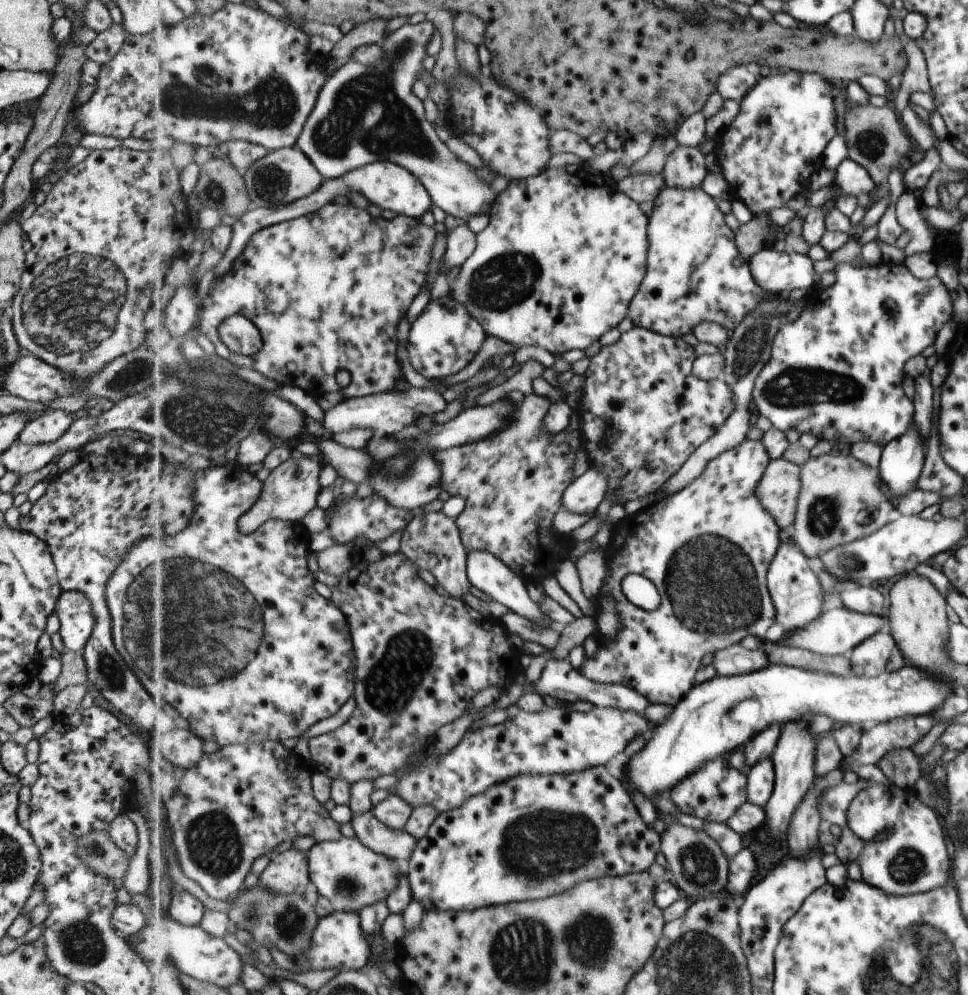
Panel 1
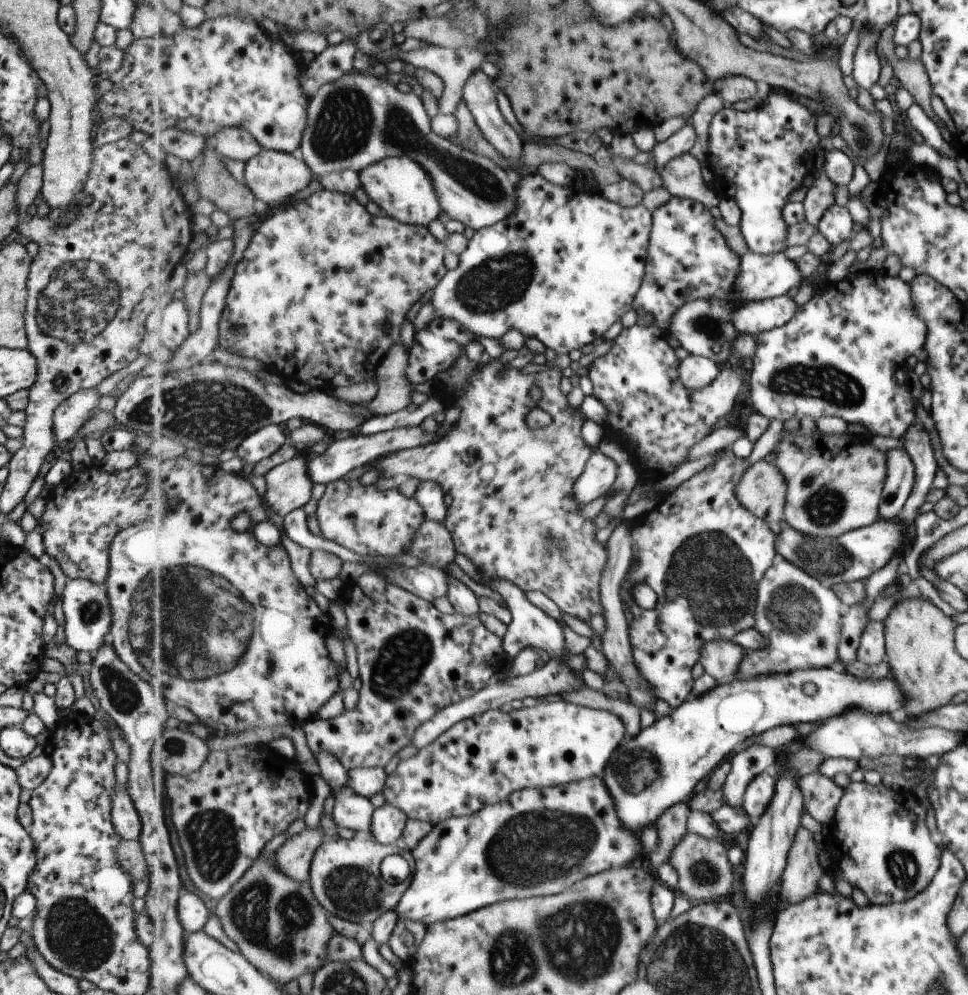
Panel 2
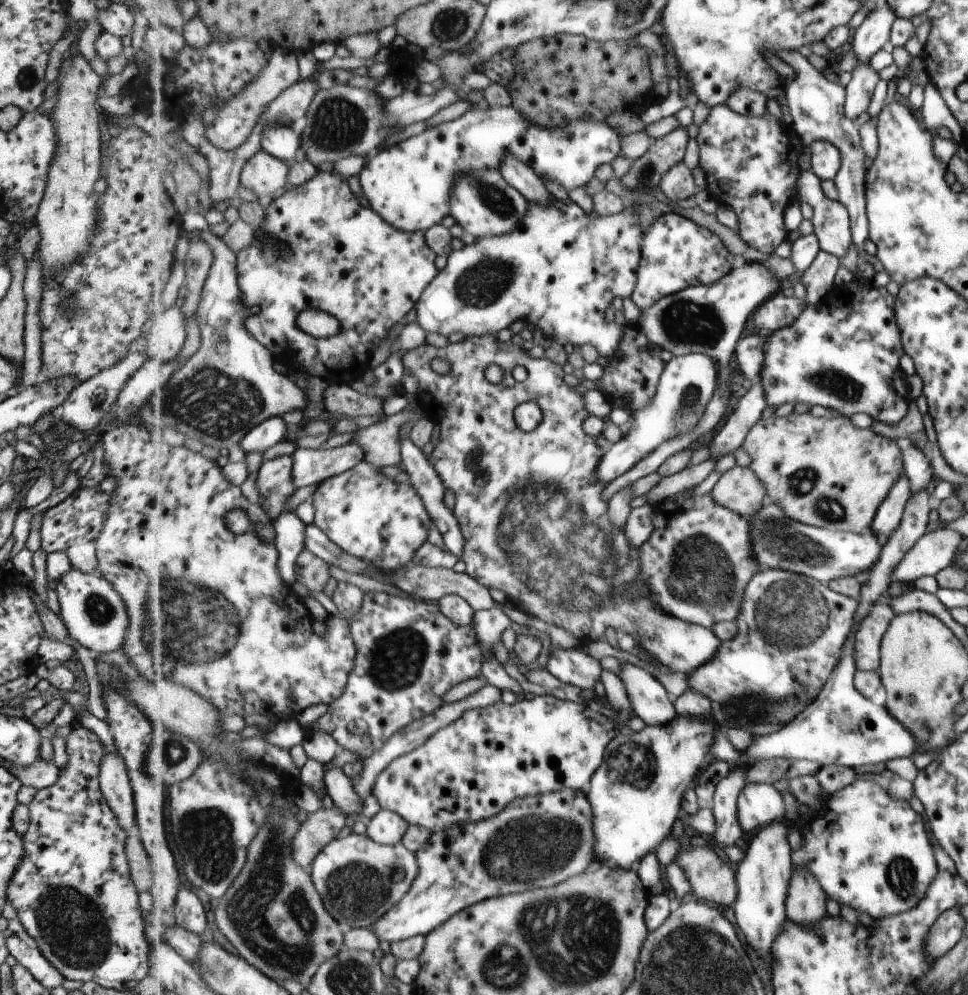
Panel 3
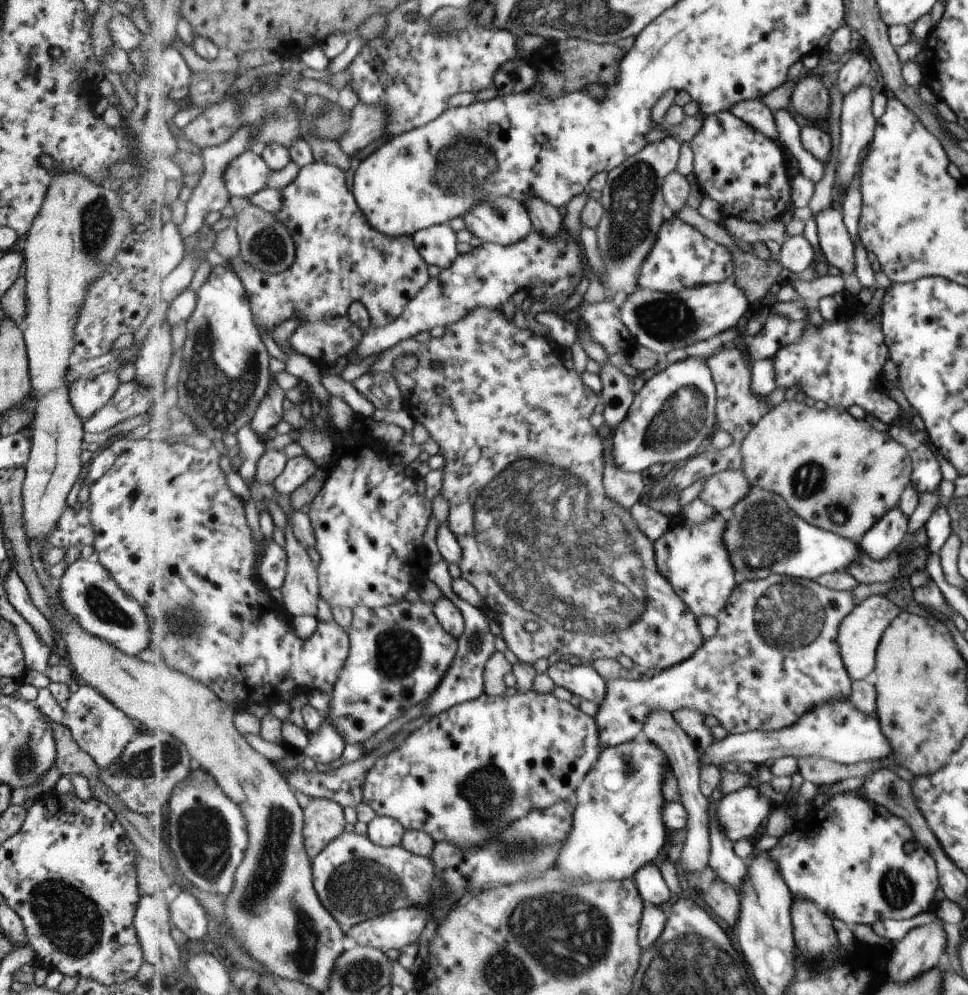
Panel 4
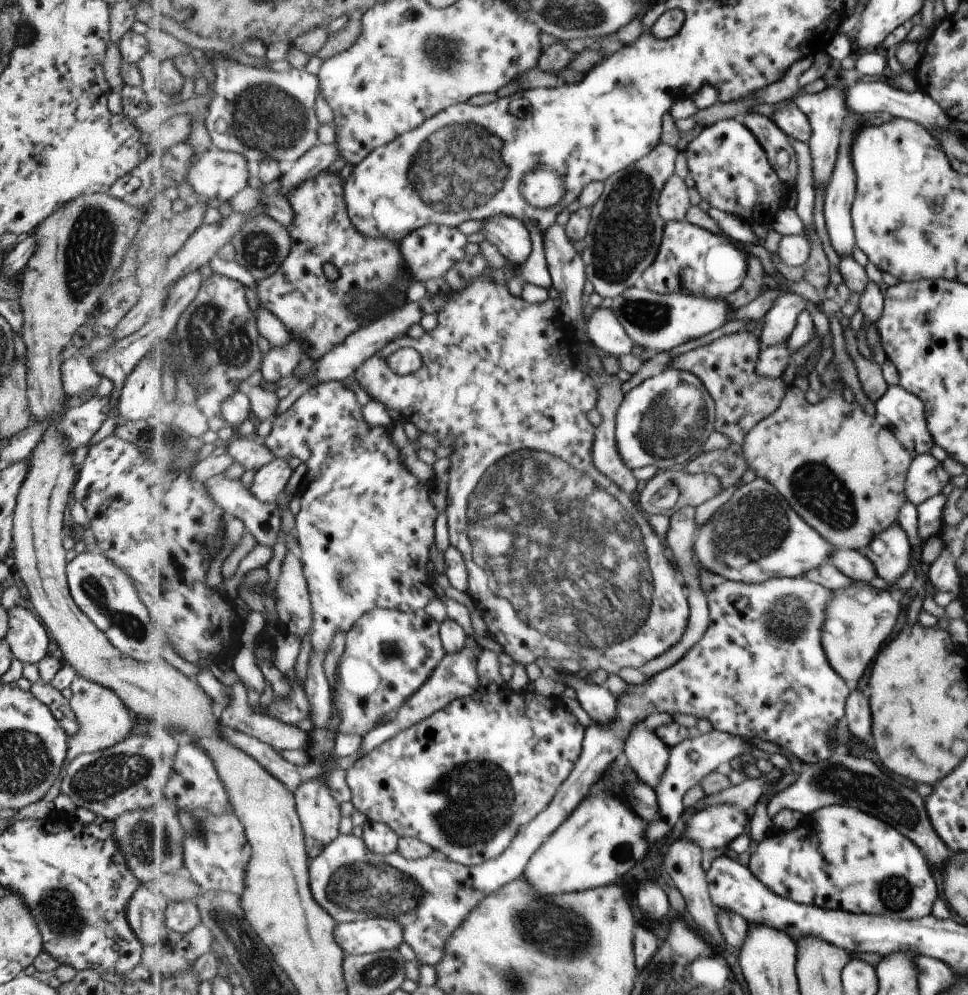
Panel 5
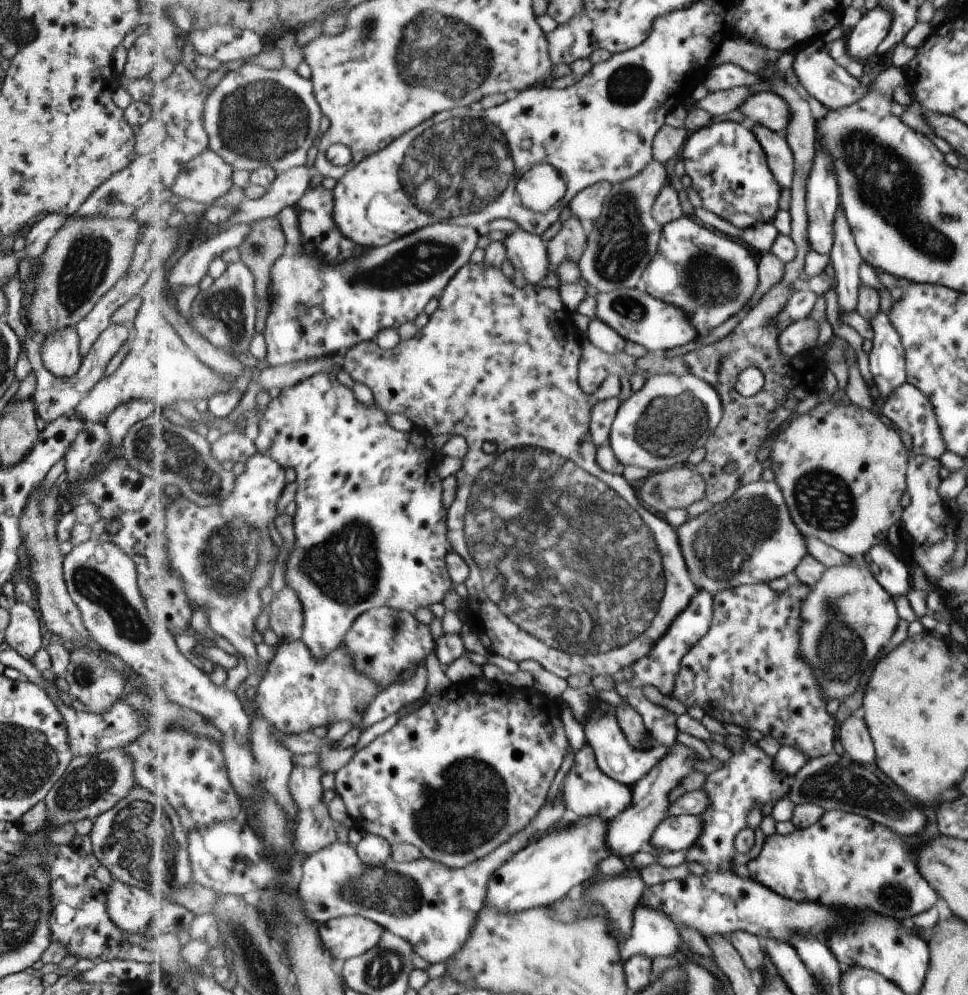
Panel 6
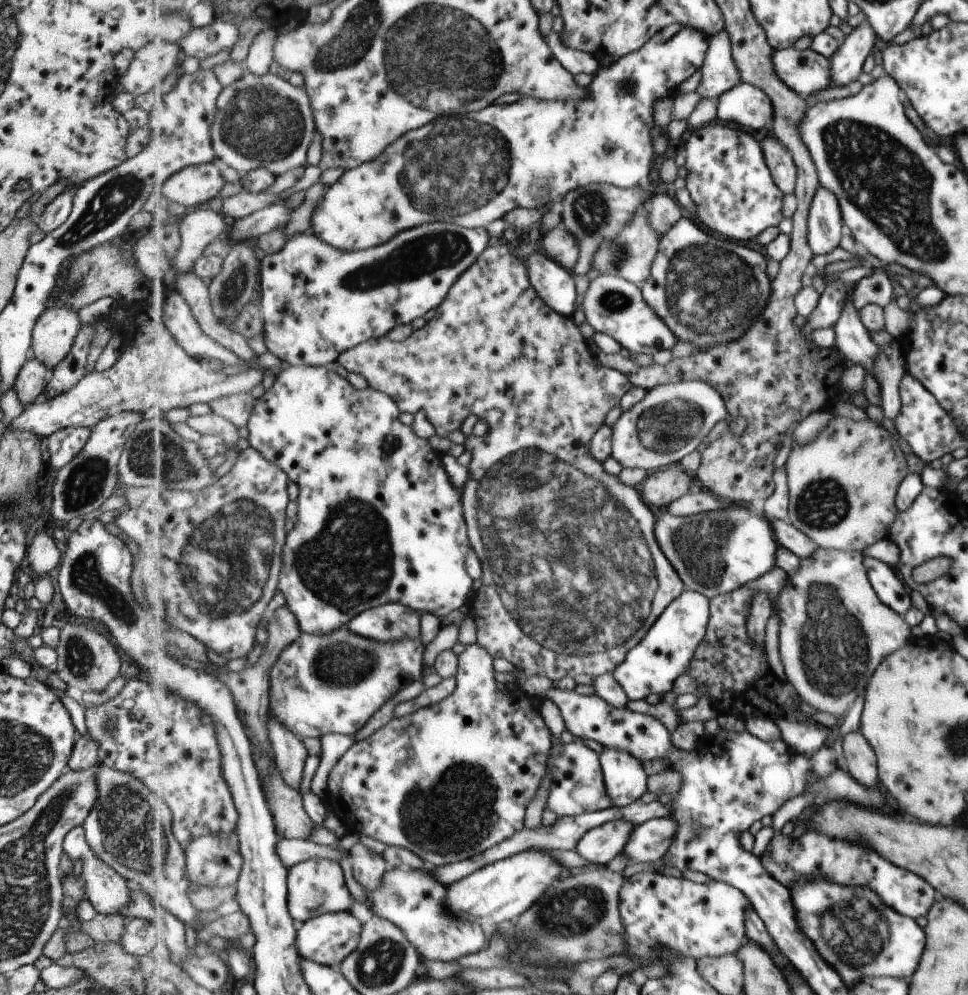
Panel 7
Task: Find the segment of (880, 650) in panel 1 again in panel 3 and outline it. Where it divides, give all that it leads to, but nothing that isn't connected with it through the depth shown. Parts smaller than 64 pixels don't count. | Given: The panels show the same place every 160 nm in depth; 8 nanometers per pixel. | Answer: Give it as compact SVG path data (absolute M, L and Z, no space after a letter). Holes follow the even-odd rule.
M876 602L869 614L858 624L854 632L852 657L855 668L860 671L877 671L879 662L879 640L895 613L892 609Z

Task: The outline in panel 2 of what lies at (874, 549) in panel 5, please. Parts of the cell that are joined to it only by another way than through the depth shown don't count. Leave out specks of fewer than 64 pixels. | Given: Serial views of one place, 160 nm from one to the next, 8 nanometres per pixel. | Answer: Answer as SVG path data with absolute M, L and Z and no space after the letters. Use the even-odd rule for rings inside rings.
M897 447L885 451L887 457L887 478L884 480L883 497L879 508L879 516L887 520L895 520L896 514L902 510L904 502L907 500L914 483L914 466L908 452L904 447Z

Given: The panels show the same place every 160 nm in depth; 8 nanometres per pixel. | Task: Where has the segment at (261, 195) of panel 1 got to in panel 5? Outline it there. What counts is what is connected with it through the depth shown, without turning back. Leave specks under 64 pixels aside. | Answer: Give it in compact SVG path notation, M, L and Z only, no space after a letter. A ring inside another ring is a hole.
M211 147L191 167L187 181L193 196L229 202L249 186L250 166L238 152Z

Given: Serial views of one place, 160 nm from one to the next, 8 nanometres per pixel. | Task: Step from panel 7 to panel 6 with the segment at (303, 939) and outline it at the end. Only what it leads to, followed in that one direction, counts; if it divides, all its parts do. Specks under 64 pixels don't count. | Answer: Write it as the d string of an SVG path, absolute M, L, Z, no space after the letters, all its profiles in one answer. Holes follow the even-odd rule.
M351 915L320 923L324 947L339 960L364 955L377 947L387 930L382 924L363 915Z

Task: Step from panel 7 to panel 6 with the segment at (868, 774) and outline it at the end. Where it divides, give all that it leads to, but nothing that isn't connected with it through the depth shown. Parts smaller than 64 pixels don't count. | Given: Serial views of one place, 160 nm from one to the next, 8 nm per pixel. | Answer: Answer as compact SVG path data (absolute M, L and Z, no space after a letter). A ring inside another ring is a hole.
M853 715L845 718L838 739L845 754L853 762L868 766L874 761L874 746L862 718Z

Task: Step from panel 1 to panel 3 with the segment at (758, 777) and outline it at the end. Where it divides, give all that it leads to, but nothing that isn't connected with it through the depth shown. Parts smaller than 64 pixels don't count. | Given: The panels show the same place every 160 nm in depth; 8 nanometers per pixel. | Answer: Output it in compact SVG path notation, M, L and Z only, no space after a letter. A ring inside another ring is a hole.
M747 783L738 800L739 820L745 831L785 818L784 796L775 785Z

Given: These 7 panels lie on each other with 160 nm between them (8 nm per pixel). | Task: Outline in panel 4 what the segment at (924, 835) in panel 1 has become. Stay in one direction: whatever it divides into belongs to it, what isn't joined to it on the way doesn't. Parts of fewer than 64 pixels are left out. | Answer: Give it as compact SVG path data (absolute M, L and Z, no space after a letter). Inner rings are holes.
M859 789L845 791L829 797L827 802L821 806L817 806L817 824L815 824L815 816L813 816L813 826L809 830L809 826L792 830L791 832L779 838L779 842L769 850L770 855L780 864L780 871L788 882L789 888L794 894L795 901L801 899L809 899L818 904L818 908L828 913L832 919L839 919L846 925L852 927L856 924L873 924L875 920L903 920L905 918L913 918L916 914L921 914L925 910L931 910L929 904L933 900L933 894L937 890L937 874L935 874L935 863L931 855L922 847L915 844L915 848L911 852L905 852L905 844L913 842L913 833L911 827L901 817L896 817L887 809L879 805L871 804L870 800L862 797Z

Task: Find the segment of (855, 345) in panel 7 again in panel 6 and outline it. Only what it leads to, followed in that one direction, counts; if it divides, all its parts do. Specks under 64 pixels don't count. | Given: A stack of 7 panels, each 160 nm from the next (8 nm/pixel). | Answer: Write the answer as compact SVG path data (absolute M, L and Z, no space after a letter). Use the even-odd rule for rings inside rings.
M840 204L835 211L832 227L834 237L829 261L835 275L835 296L838 308L851 312L856 308L860 286L858 268L862 258L855 246Z

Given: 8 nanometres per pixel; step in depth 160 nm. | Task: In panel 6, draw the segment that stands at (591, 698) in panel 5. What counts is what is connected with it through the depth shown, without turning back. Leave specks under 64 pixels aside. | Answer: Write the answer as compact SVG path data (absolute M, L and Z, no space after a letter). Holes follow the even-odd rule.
M593 696L599 702L592 708L586 720L585 736L587 744L596 752L597 762L601 770L608 773L610 777L622 783L635 786L644 776L647 776L656 764L669 752L671 747L655 743L648 751L635 750L626 739L625 733L618 721L617 708L597 696Z

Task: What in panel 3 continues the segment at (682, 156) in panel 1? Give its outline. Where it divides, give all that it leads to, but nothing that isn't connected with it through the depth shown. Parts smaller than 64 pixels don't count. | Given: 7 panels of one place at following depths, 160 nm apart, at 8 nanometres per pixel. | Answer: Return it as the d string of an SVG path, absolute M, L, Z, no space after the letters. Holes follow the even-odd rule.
M681 162L663 175L659 188L671 201L687 200L698 193L691 169Z

